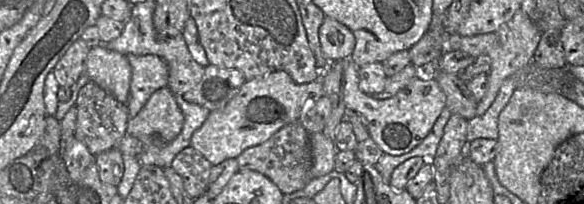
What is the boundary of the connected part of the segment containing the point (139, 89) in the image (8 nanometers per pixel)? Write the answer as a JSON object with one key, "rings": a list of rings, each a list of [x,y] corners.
{"rings":[[[132,55],[130,97],[127,102],[130,118],[135,117],[153,92],[168,87],[168,66],[157,55]]]}

